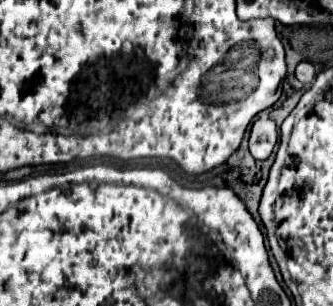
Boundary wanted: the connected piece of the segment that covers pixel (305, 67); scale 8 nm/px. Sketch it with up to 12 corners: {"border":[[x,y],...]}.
{"border":[[303,61],[295,69],[295,77],[303,85],[315,81],[315,67]]}

